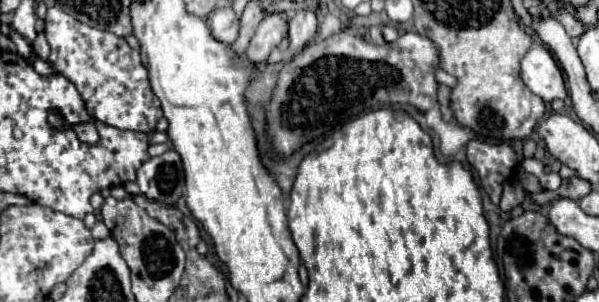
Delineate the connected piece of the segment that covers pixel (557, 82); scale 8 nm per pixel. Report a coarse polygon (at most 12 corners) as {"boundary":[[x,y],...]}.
{"boundary":[[533,45],[521,79],[545,103],[567,97],[549,49]]}

